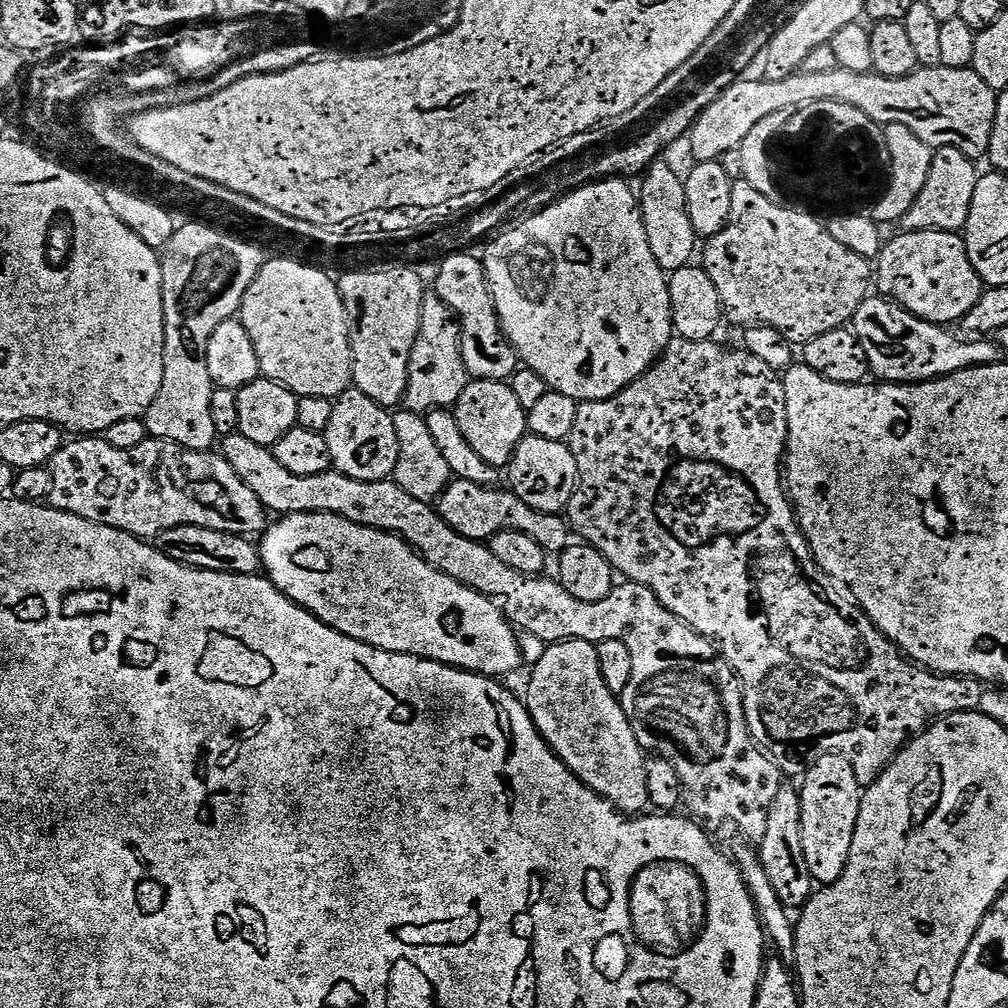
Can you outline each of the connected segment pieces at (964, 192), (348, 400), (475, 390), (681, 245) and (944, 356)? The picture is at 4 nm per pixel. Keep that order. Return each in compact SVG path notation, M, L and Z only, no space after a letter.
M935 149L932 154L930 178L926 178L926 186L922 186L922 194L918 194L914 206L910 206L910 210L904 215L903 231L960 232L966 226L966 218L970 218L970 202L974 202L974 190L978 179L976 167L969 156L962 154L962 150Z
M355 386L347 388L334 401L334 415L323 432L330 446L332 467L337 472L362 482L387 480L395 473L398 462L398 434L394 430L393 413L374 398L366 398Z
M469 379L467 386L454 405L458 430L462 430L462 438L470 442L477 454L490 466L501 470L511 464L518 446L524 437L529 435L528 413L518 402L511 383L503 380Z
M665 162L651 164L638 184L640 213L646 226L646 238L654 258L665 274L671 274L689 267L693 263L692 255L697 255L698 237L694 226L690 226L690 214L686 208L686 186L684 176L676 173Z
M883 294L869 295L868 299L858 306L854 317L854 331L857 338L866 346L866 358L869 369L876 372L881 381L890 384L922 384L926 380L939 380L941 376L951 376L953 372L961 372L964 368L981 368L983 364L999 364L1006 353L997 346L995 339L959 340L943 324L932 324L929 320L910 314L901 304L888 299Z

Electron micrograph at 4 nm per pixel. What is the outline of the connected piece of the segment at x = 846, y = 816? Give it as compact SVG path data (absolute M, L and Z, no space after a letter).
M826 754L818 758L808 772L800 791L802 804L802 820L804 822L804 845L806 846L806 862L810 866L810 874L817 885L827 886L836 884L842 874L848 869L848 859L852 853L854 834L860 817L860 801L862 799L862 785L856 777L856 768L845 756Z

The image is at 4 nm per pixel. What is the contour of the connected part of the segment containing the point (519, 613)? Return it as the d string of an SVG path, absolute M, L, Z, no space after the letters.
M516 573L518 607L510 614L510 620L521 633L529 632L532 636L544 636L545 645L560 644L563 640L585 640L594 645L600 645L607 640L622 642L630 650L630 654L642 654L642 644L646 640L658 640L660 636L670 636L671 610L654 594L652 588L631 582L617 583L612 593L602 602L582 602L582 598L574 598L570 590L566 590L559 579L548 580L547 575L527 576Z

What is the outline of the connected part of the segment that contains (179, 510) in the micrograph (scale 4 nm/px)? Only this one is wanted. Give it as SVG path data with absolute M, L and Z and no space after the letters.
M84 434L69 439L46 467L52 475L52 490L47 499L51 507L86 518L86 522L98 522L137 536L145 542L155 541L162 530L174 530L178 526L206 526L210 530L252 538L263 533L270 523L269 513L258 500L258 494L242 482L234 466L216 450L186 450L174 442L151 438L142 442L142 446L134 446L134 450L117 450L110 446L107 438Z

